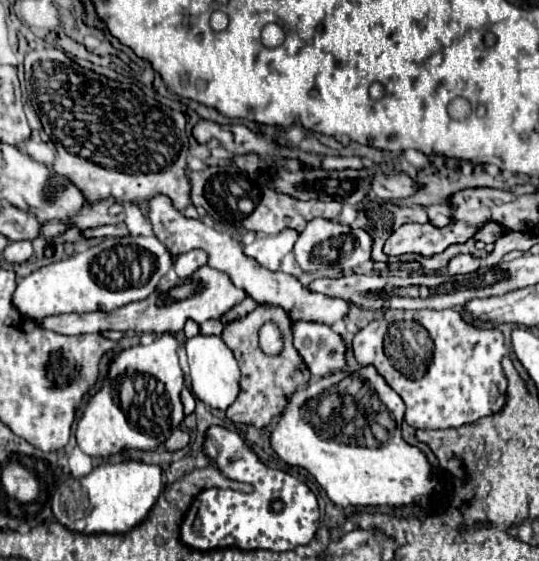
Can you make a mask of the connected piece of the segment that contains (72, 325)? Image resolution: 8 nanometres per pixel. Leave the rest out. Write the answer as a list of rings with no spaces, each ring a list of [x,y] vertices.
[[[201,267],[197,273],[193,273],[189,277],[189,281],[195,283],[195,291],[187,297],[187,299],[181,299],[181,301],[175,301],[171,299],[169,291],[177,285],[183,283],[183,279],[177,277],[177,273],[171,269],[157,285],[157,289],[143,301],[135,301],[135,303],[129,303],[125,307],[119,307],[115,311],[93,311],[93,313],[83,313],[83,315],[77,315],[77,313],[69,313],[69,315],[53,315],[53,317],[45,317],[41,319],[41,327],[43,329],[49,329],[49,331],[55,331],[59,335],[83,335],[83,333],[99,333],[103,329],[115,329],[115,331],[135,331],[135,333],[157,333],[157,335],[163,335],[163,333],[177,333],[183,329],[185,321],[187,319],[193,319],[195,323],[203,323],[207,319],[219,319],[223,317],[229,309],[233,309],[237,303],[241,303],[247,293],[243,289],[237,289],[229,277],[217,269],[211,269],[211,267]]]

